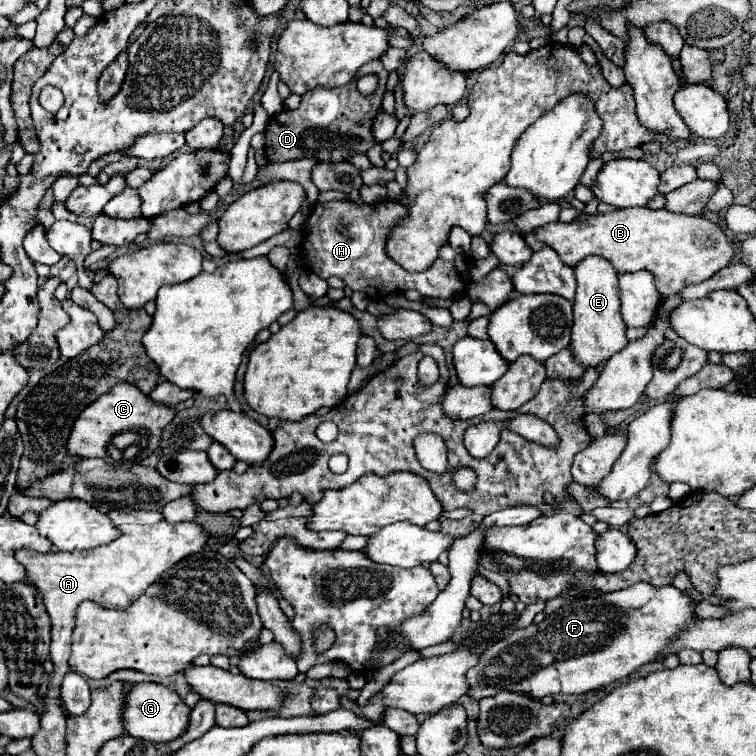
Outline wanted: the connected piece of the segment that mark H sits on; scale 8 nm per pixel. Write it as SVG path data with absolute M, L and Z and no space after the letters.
M345 200L317 204L313 208L307 224L305 224L307 226L305 230L311 236L303 238L303 262L317 276L321 276L325 280L331 276L337 276L345 282L345 286L349 286L351 290L367 294L371 300L381 300L389 294L405 292L405 290L417 290L425 298L453 298L453 296L461 294L469 284L469 260L465 260L465 256L457 254L449 242L445 242L441 246L437 260L423 272L407 272L401 264L397 264L393 258L387 256L385 244L389 240L389 234L407 216L409 216L409 210L401 202L395 202L395 200L385 200L385 202L377 202L377 204L363 204L363 206L359 206L355 202L345 202Z

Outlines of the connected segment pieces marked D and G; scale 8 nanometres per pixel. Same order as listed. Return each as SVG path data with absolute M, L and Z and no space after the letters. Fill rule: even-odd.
M371 60L367 66L359 68L359 74L355 74L355 78L349 84L335 88L335 92L339 94L339 100L341 100L341 108L339 108L337 120L331 122L329 126L323 126L323 128L313 126L303 118L303 114L301 114L301 118L297 118L301 110L283 110L283 112L271 116L269 126L265 130L265 140L267 140L265 148L267 148L269 162L289 162L289 160L299 160L299 158L317 158L319 162L343 162L343 160L351 158L353 154L367 154L367 150L377 146L377 142L373 140L371 124L373 124L375 114L381 110L387 76L389 76L389 72L383 68L381 60ZM365 74L379 76L377 92L367 98L361 96L355 88L357 78L361 78Z
M155 682L133 684L131 692L127 694L127 704L123 710L123 722L127 734L159 744L177 740L187 730L189 716L191 716L191 708L179 698L179 694L173 688Z

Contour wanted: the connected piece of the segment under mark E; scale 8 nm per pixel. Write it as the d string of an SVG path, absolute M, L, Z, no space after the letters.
M587 256L583 258L575 268L577 278L577 292L573 300L573 332L571 332L571 350L579 364L585 368L599 366L601 362L609 360L613 354L617 354L621 348L629 344L623 324L621 312L619 312L619 272L611 268L609 260L603 260L599 256Z

